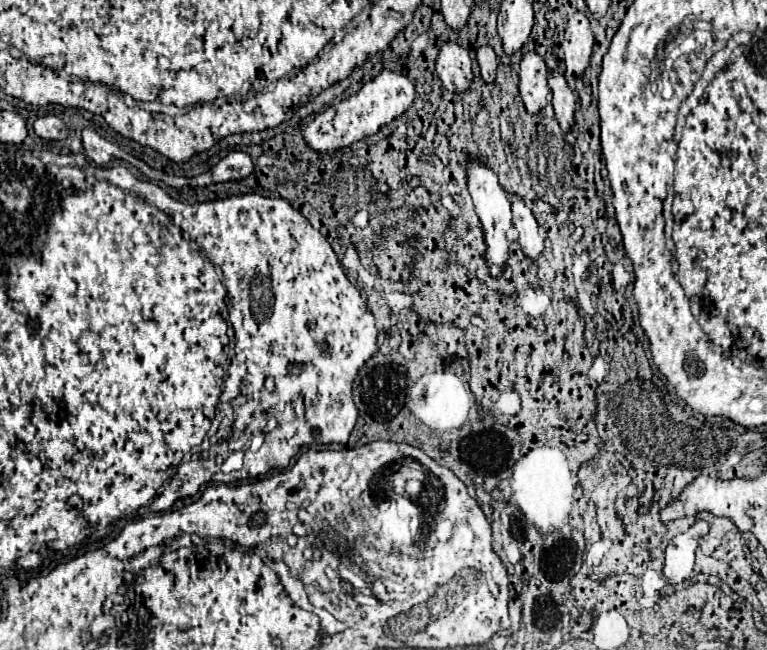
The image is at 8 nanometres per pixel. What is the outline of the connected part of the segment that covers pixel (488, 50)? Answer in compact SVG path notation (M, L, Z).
M482 45L476 49L476 59L482 71L482 79L486 83L492 83L496 79L496 67L498 67L498 57L490 45Z

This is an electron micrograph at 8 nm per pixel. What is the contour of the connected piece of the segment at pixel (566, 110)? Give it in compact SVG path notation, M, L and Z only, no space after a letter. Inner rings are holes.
M552 69L548 75L548 87L552 91L552 105L556 111L556 119L564 131L568 131L574 123L574 105L576 93L568 87L564 75L558 69Z

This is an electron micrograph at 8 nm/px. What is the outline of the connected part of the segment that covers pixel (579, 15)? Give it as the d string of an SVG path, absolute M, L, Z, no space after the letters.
M576 11L566 25L566 39L562 43L564 47L564 63L566 69L574 75L582 75L588 67L590 53L594 45L594 35L590 21L584 11Z

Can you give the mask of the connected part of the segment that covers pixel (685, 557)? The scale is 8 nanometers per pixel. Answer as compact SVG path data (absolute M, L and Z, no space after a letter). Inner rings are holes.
M698 519L686 533L676 535L666 547L666 565L664 575L670 583L682 583L690 577L694 569L694 551L698 547L698 539L710 531L710 523Z

